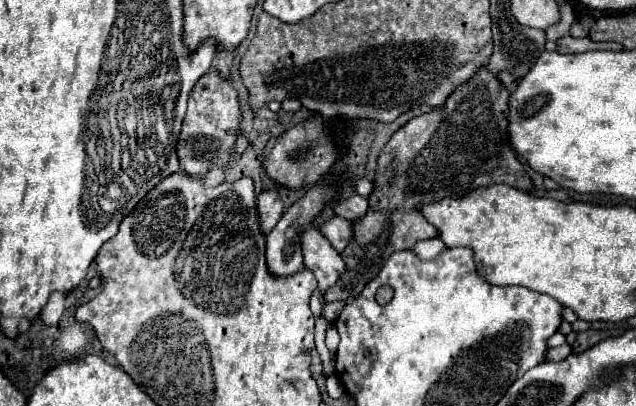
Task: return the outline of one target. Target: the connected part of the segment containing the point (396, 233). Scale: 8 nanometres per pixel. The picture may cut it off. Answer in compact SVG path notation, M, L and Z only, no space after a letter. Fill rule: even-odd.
M486 65L478 71L480 73L474 73L466 85L454 89L454 93L446 99L446 105L412 117L384 145L378 157L374 187L368 195L370 209L366 211L364 219L352 221L350 247L340 253L346 263L346 275L342 273L336 285L326 291L326 303L354 299L368 285L368 281L380 273L382 265L394 251L412 249L418 241L438 235L434 225L430 225L416 209L420 203L432 203L444 197L462 197L492 183L506 183L534 195L554 197L564 203L578 199L594 201L592 195L582 195L570 189L548 193L532 189L532 179L528 177L524 165L516 159L516 153L508 141L508 123L504 113L508 109L510 93L500 79L486 69ZM390 179L394 179L392 185L388 183Z

